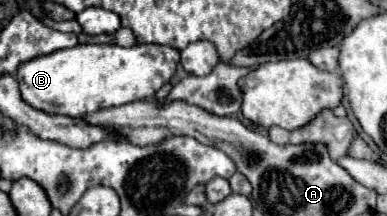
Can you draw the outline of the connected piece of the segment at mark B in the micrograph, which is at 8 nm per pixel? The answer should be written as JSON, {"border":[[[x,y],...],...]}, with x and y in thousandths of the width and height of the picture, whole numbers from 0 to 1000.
{"border":[[[202,204],[57,287],[41,324],[41,370],[57,463],[83,500],[196,546],[393,454],[393,435],[444,361],[460,278],[465,241],[419,204],[351,204],[341,222],[300,204]]]}

